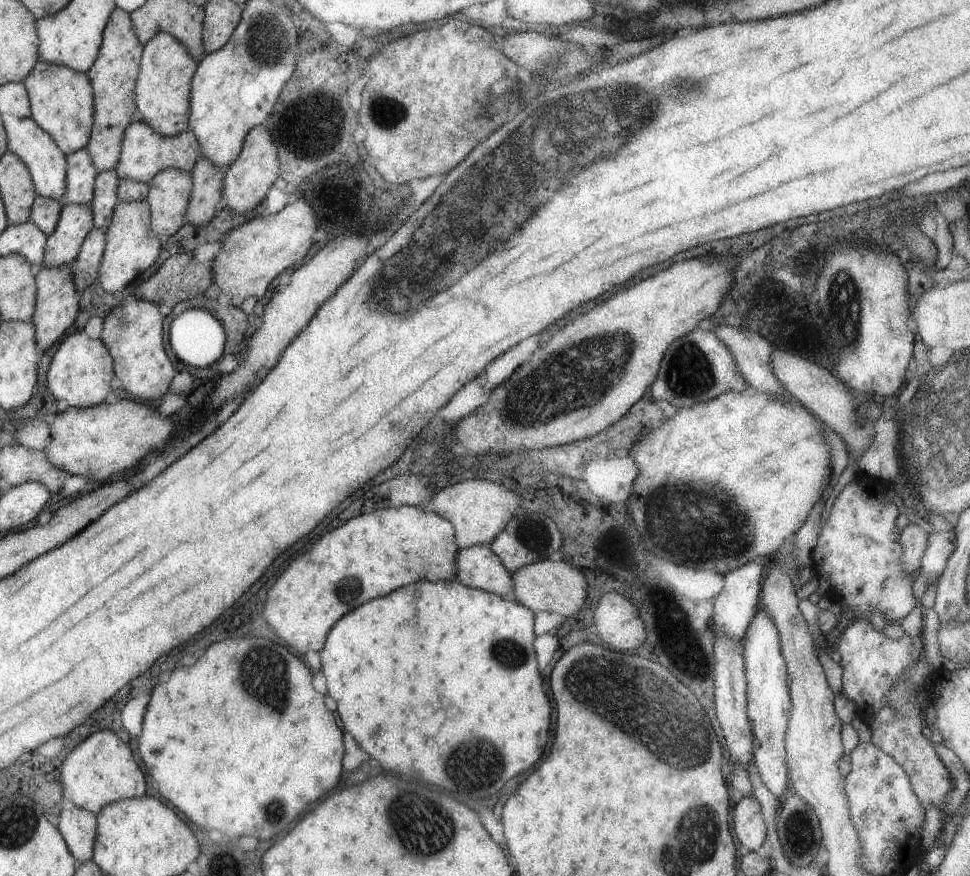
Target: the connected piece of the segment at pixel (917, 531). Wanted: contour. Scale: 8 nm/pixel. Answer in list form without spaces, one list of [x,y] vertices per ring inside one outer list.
[[[908,524],[900,534],[902,544],[902,570],[904,574],[914,574],[918,568],[922,569],[922,556],[928,546],[929,535],[916,524]]]

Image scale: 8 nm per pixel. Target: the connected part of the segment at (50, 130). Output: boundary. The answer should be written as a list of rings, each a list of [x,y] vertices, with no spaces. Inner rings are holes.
[[[39,61],[23,84],[30,102],[30,116],[54,140],[62,154],[68,156],[87,148],[94,126],[94,98],[88,74]]]

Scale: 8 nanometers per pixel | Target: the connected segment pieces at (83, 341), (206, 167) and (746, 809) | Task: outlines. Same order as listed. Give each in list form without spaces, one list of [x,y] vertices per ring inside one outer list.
[[[85,331],[70,334],[60,344],[54,354],[52,365],[48,372],[48,388],[56,396],[56,401],[65,400],[68,407],[89,408],[105,403],[112,389],[114,378],[114,362],[106,346],[98,338],[90,338]]]
[[[204,154],[192,171],[192,192],[186,208],[186,222],[192,226],[204,226],[214,219],[216,205],[222,200],[224,176],[222,168],[216,168]]]
[[[752,795],[743,796],[734,808],[734,834],[743,850],[757,851],[763,846],[767,824],[759,800]]]

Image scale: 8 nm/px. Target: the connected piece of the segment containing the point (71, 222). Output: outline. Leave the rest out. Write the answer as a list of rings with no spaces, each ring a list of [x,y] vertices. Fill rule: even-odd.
[[[88,204],[63,205],[54,234],[46,240],[43,266],[56,268],[73,264],[80,254],[82,242],[94,229],[92,208]]]

